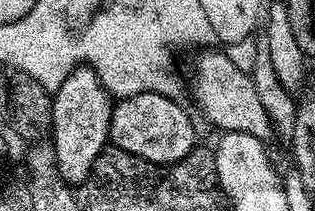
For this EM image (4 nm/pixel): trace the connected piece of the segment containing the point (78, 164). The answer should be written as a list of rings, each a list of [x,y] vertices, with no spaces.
[[[87,66],[74,69],[52,96],[50,143],[58,170],[67,184],[84,184],[104,149],[109,147],[108,131],[113,103],[113,97],[102,86],[98,74]]]

